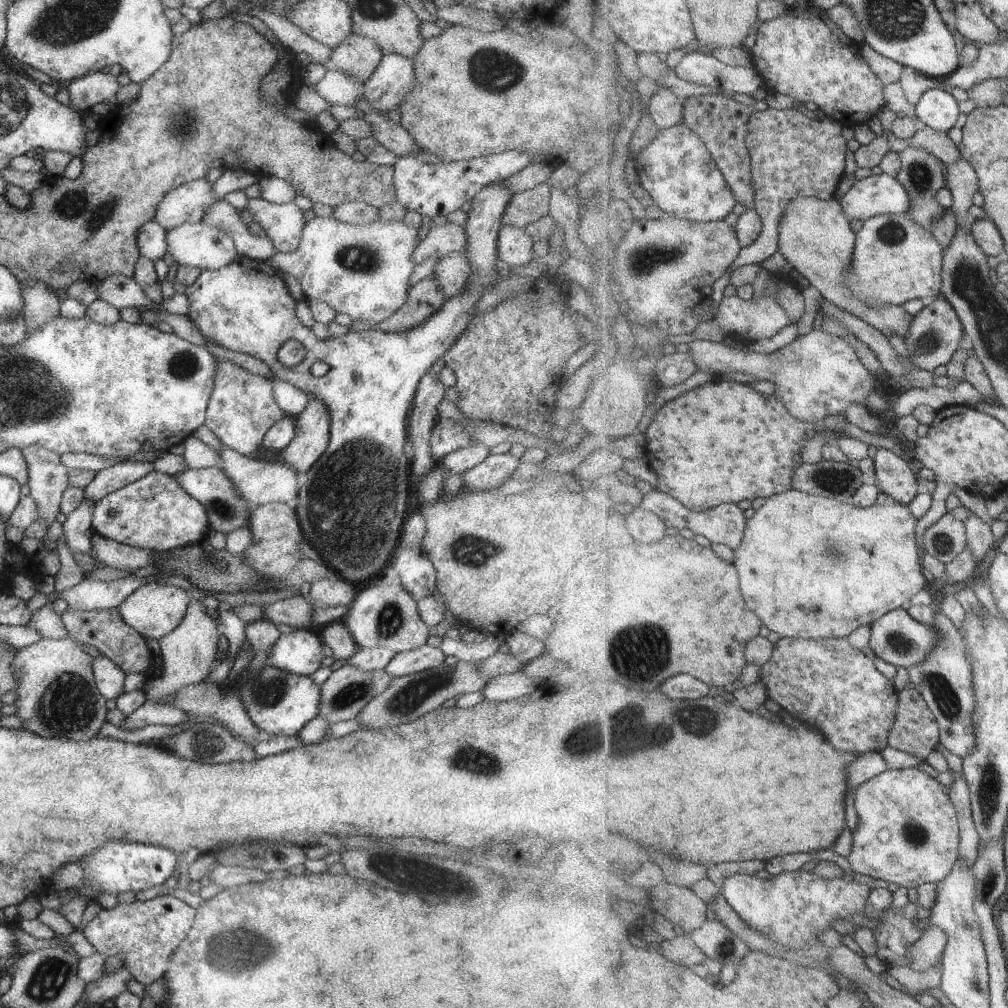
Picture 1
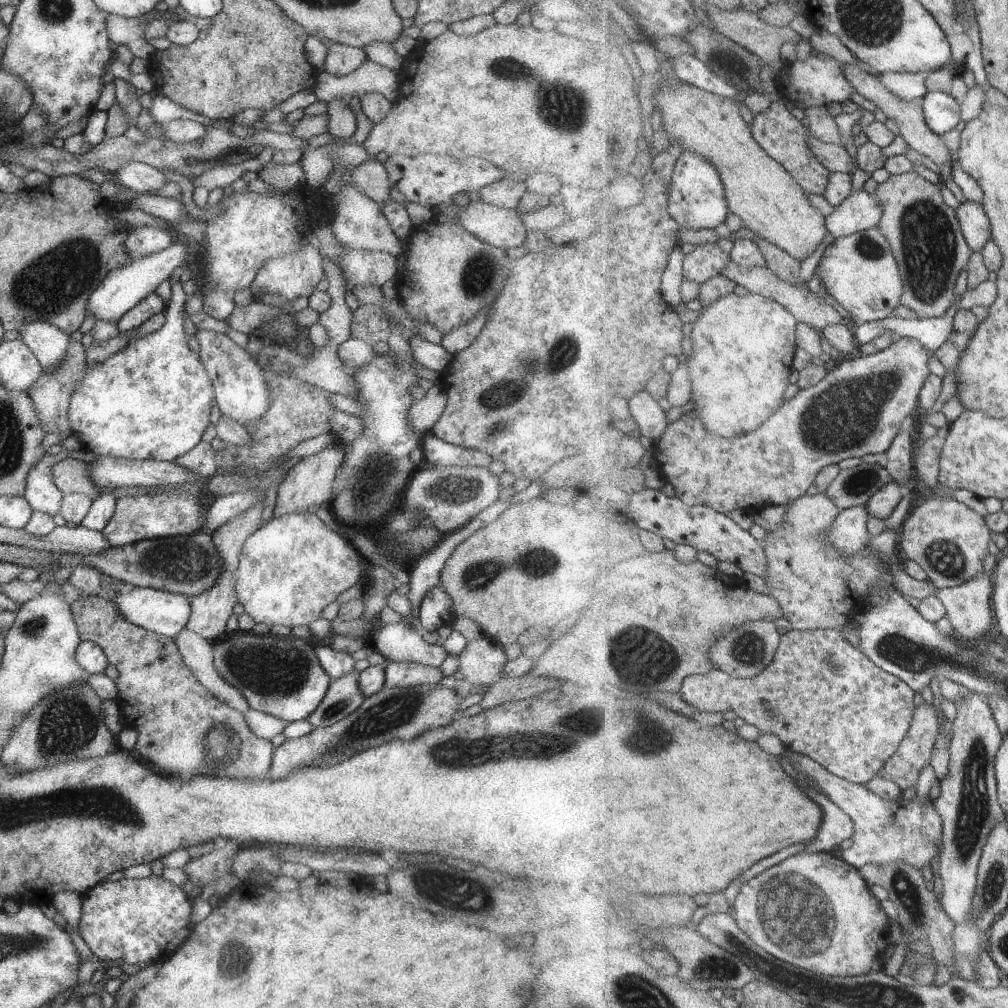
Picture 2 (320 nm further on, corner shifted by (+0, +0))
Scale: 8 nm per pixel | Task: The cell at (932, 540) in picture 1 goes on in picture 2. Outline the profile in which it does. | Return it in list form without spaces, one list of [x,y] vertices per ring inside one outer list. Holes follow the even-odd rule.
[[[933,490],[931,496],[927,497],[930,499],[926,503],[912,506],[901,524],[902,552],[921,566],[937,589],[961,586],[983,572],[983,562],[985,558],[989,558],[989,546],[991,546],[993,532],[988,527],[985,518],[965,504],[941,495],[939,490]]]

